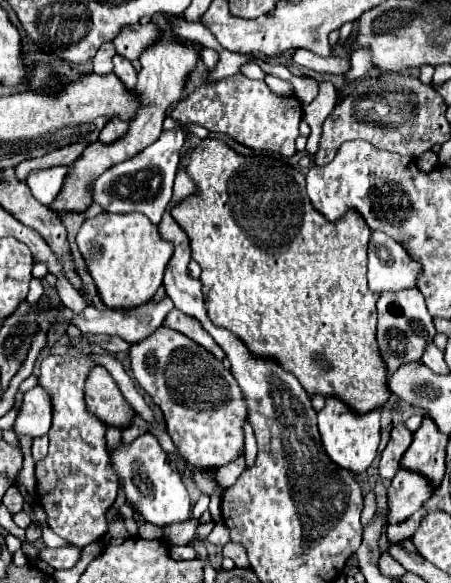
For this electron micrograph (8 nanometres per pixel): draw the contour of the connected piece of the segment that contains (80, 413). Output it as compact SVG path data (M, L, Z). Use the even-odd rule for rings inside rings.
M46 356L42 360L40 384L48 390L54 406L52 428L48 432L50 450L46 460L36 462L36 504L46 512L46 524L54 534L66 538L74 546L88 546L108 532L106 512L116 500L118 476L110 468L106 448L106 428L84 406L84 382L96 366L92 358Z

